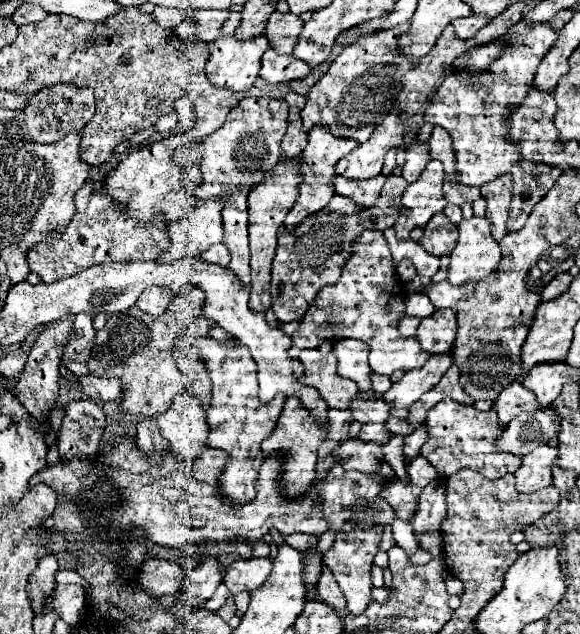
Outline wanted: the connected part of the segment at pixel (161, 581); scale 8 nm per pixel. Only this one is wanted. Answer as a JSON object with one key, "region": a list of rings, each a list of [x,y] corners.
{"region":[[[150,558],[142,566],[142,586],[154,596],[174,594],[184,584],[184,568],[170,560]]]}

